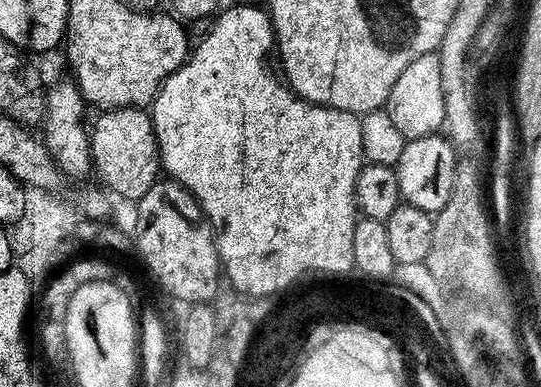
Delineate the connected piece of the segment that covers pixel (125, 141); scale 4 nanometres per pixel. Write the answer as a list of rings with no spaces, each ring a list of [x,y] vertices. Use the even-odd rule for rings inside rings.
[[[109,107],[101,110],[96,120],[91,120],[88,144],[92,150],[92,171],[97,175],[113,196],[120,199],[132,199],[138,201],[146,197],[146,193],[161,178],[160,150],[154,133],[151,114],[142,107]]]

